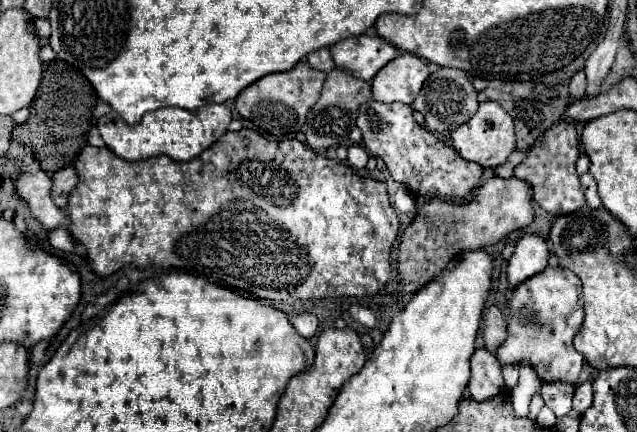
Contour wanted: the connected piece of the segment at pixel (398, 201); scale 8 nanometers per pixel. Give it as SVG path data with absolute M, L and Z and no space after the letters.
M401 186L397 192L395 192L395 198L393 198L393 204L399 212L403 214L415 214L417 206L415 206L415 196L405 188Z

